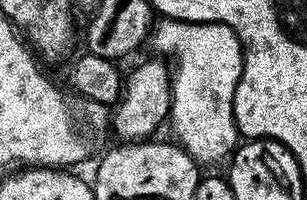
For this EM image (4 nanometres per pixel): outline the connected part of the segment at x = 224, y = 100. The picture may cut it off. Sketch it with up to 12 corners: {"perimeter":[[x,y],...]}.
{"perimeter":[[224,23],[155,24],[176,58],[175,142],[197,164],[238,146],[240,38]]}

